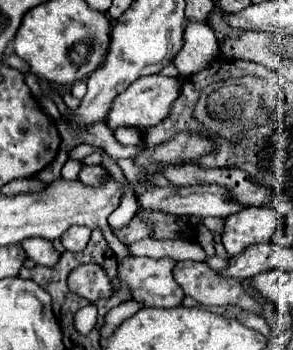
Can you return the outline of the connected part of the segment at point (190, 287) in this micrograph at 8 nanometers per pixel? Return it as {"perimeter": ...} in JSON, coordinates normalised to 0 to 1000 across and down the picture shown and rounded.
{"perimeter":[[[611,749],[590,771],[625,834],[700,874],[816,874],[843,891],[898,903],[891,869],[836,834],[829,800],[747,789],[700,749]]]}

